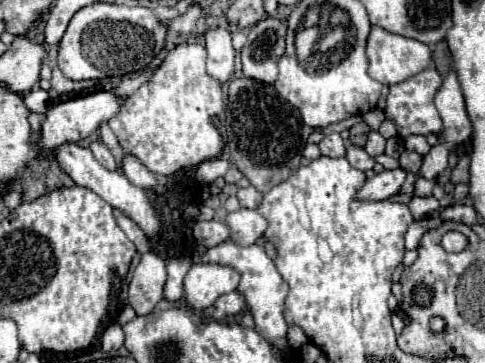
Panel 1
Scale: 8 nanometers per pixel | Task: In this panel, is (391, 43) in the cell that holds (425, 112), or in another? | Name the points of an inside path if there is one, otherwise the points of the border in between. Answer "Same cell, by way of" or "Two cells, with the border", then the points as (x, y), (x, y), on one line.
Two cells, with the border (389, 87), (394, 84), (401, 84), (408, 78), (412, 78), (412, 76), (432, 66)

